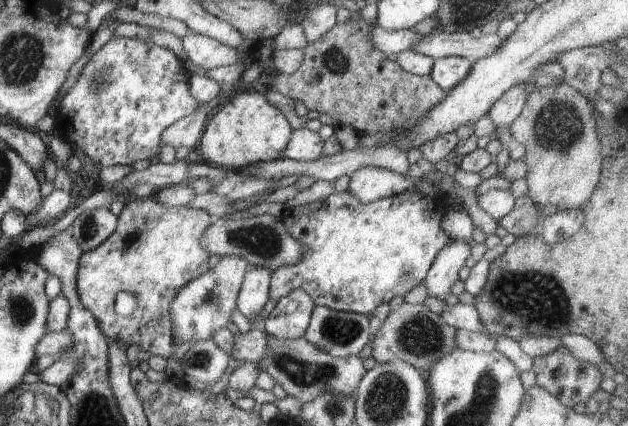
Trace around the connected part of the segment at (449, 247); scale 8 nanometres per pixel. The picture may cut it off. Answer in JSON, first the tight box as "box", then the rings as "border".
{"box":[424,239,471,299],"border":[[[452,239],[441,248],[424,277],[428,295],[445,299],[458,279],[459,271],[471,253],[471,244],[461,239]]]}

